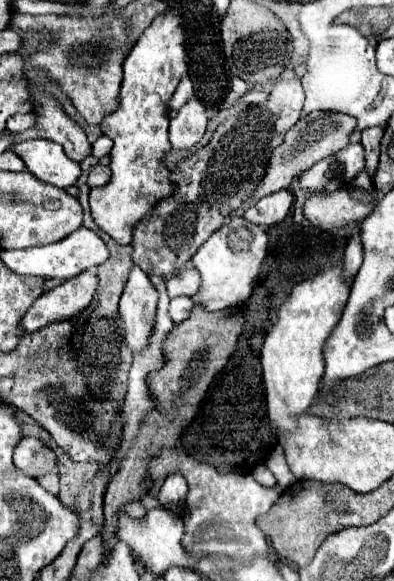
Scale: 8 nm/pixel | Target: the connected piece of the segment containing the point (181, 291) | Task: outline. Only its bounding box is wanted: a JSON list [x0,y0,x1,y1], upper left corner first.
[168,268,200,298]

